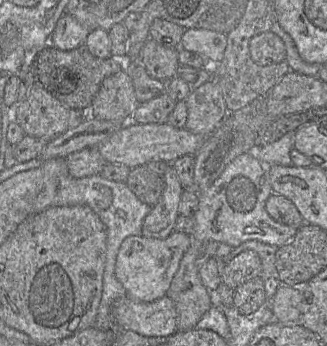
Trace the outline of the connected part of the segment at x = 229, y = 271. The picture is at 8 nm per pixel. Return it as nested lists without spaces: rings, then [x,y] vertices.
[[[246,250],[225,262],[223,268],[220,268],[220,277],[222,283],[235,289],[244,282],[259,277],[261,269],[262,264],[258,254]]]

